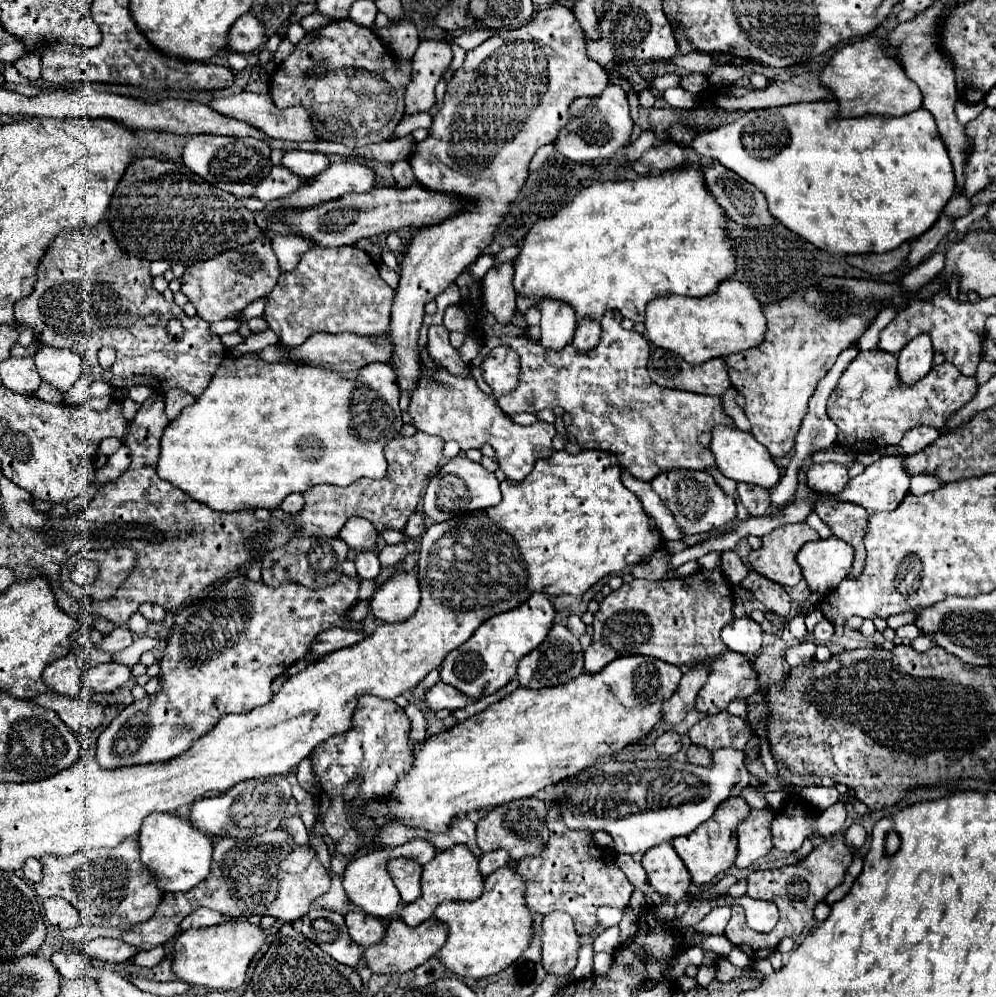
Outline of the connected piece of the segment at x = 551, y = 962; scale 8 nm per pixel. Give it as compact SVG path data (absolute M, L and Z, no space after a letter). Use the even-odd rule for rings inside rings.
M553 911L543 919L543 967L547 973L553 975L569 975L577 965L579 953L579 933L575 931L573 917L563 911Z

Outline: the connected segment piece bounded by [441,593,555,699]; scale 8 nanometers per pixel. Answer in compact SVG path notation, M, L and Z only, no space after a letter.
M533 593L531 599L525 601L521 607L487 619L467 643L445 657L445 663L441 665L441 681L453 685L473 699L495 693L517 675L519 659L533 651L547 637L553 625L553 617L555 611L551 607L551 601L545 595Z

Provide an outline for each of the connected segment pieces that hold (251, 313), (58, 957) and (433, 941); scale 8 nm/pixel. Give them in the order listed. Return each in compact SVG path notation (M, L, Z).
M261 297L261 299L253 301L253 303L249 303L249 305L247 305L247 309L243 311L243 313L245 313L245 315L243 315L243 319L247 321L247 319L251 319L251 317L261 317L261 315L263 315L263 311L265 311L265 299L267 299L267 297Z
M55 951L51 955L51 963L57 967L59 975L65 979L83 977L89 967L89 959L79 951Z
M437 917L427 919L417 927L409 927L403 919L391 919L385 931L385 939L365 949L365 963L373 973L407 973L415 967L423 965L431 957L437 955L439 947L445 943L449 931L445 931L445 923L437 923Z

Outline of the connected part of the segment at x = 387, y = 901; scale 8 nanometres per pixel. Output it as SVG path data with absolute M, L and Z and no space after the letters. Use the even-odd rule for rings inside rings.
M375 849L363 857L355 857L349 861L341 879L343 879L343 889L355 907L361 907L365 913L375 917L391 917L397 911L399 891L393 885L391 875L387 871L387 863L393 857L395 857L393 849Z

